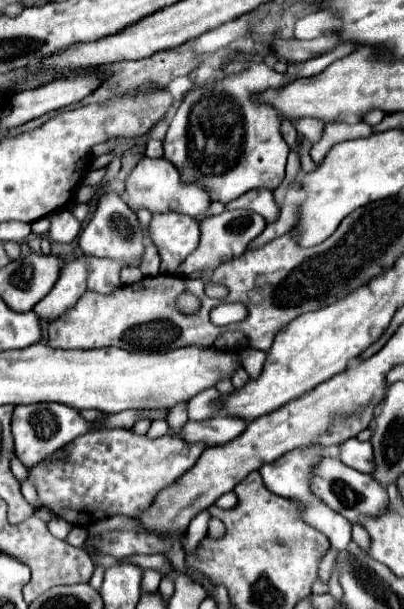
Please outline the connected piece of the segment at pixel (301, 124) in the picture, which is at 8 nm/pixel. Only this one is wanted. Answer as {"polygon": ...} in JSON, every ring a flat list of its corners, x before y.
{"polygon":[[292,119,292,125,296,127,298,133,302,133,310,143,314,143,316,139,320,139,322,127,324,123,318,119]]}

